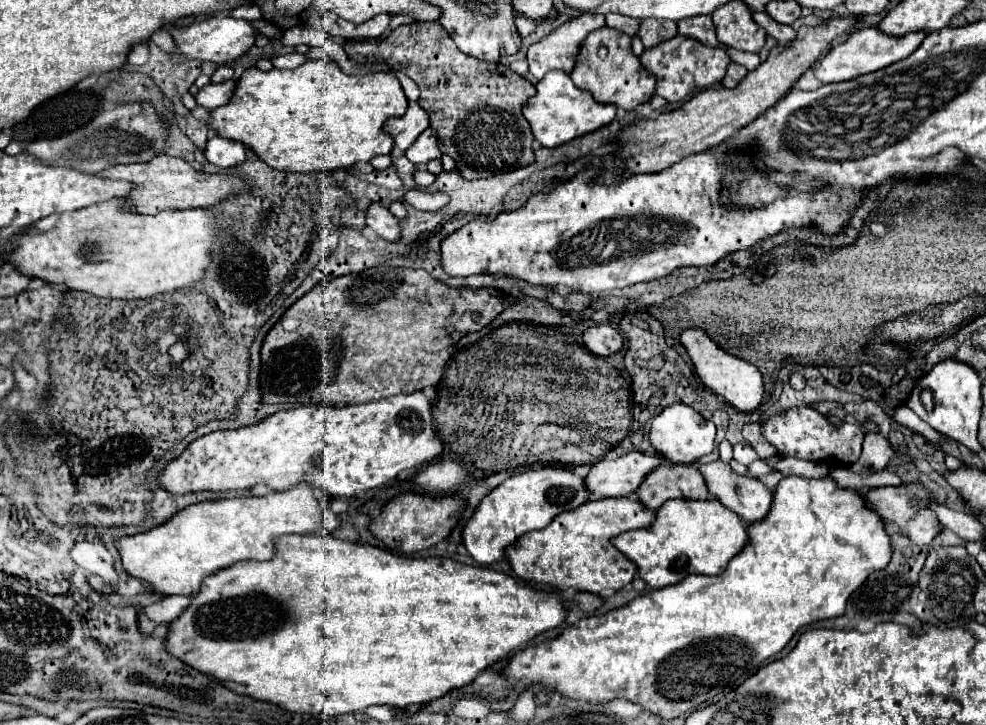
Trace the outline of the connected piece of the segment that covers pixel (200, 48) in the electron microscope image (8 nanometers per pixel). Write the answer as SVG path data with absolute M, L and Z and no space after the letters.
M231 15L223 17L205 17L201 21L191 23L185 29L175 29L173 39L177 45L177 53L189 59L199 59L199 61L211 61L217 65L227 65L235 59L239 59L243 53L247 53L253 43L255 43L255 29L249 21L245 19L235 19Z

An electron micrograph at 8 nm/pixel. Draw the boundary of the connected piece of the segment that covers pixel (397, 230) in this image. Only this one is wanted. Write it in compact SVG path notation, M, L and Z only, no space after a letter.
M371 205L367 211L367 225L383 239L391 241L391 243L399 243L401 241L401 227L399 227L399 219L385 207L381 205Z

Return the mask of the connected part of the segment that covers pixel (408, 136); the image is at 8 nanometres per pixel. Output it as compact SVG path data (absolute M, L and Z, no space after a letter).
M409 103L407 113L399 119L389 119L385 131L389 131L395 137L395 145L405 151L427 127L429 127L429 113L419 103Z

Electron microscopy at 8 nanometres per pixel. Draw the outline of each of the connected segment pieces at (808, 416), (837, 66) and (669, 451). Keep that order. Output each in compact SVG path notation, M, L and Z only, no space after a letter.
M811 407L789 409L787 413L761 423L761 429L763 429L763 435L767 437L767 441L773 443L779 449L779 453L783 453L783 455L811 459L811 461L819 461L825 457L837 457L845 465L851 465L861 455L861 433L863 433L861 427L843 423L839 429L835 429L827 423L825 415L817 413Z
M877 27L853 31L849 39L829 49L827 55L823 55L819 63L813 67L813 71L821 83L849 81L869 71L879 71L883 67L889 67L893 61L903 61L905 57L909 57L909 53L913 53L913 49L917 49L917 45L921 45L923 37L927 37L927 33L907 33L905 37L889 37L881 33Z
M673 403L665 407L651 425L649 433L651 445L659 455L665 455L669 463L673 465L691 465L699 457L713 453L715 449L715 423L711 419L705 419L701 413L697 413L693 407L683 403Z

